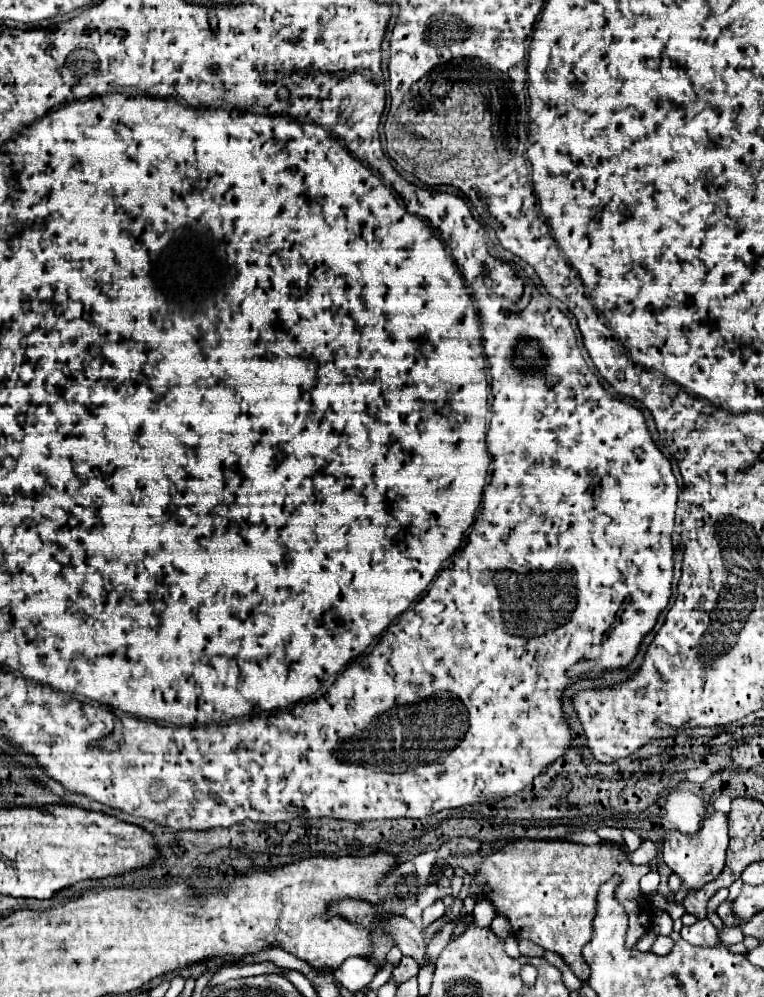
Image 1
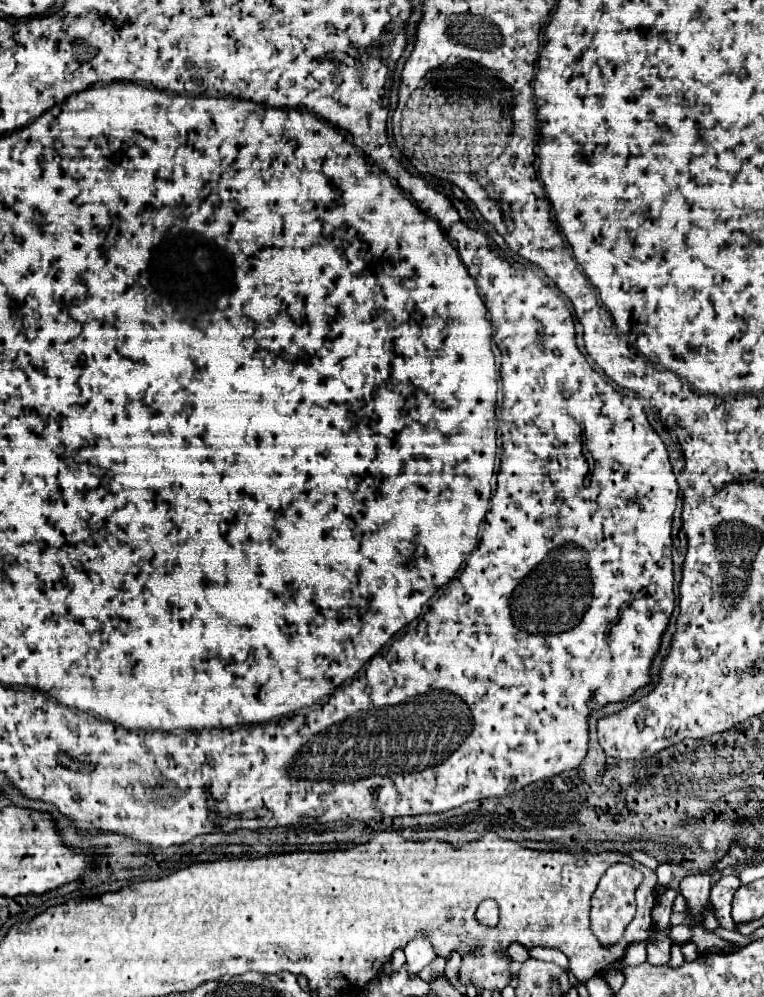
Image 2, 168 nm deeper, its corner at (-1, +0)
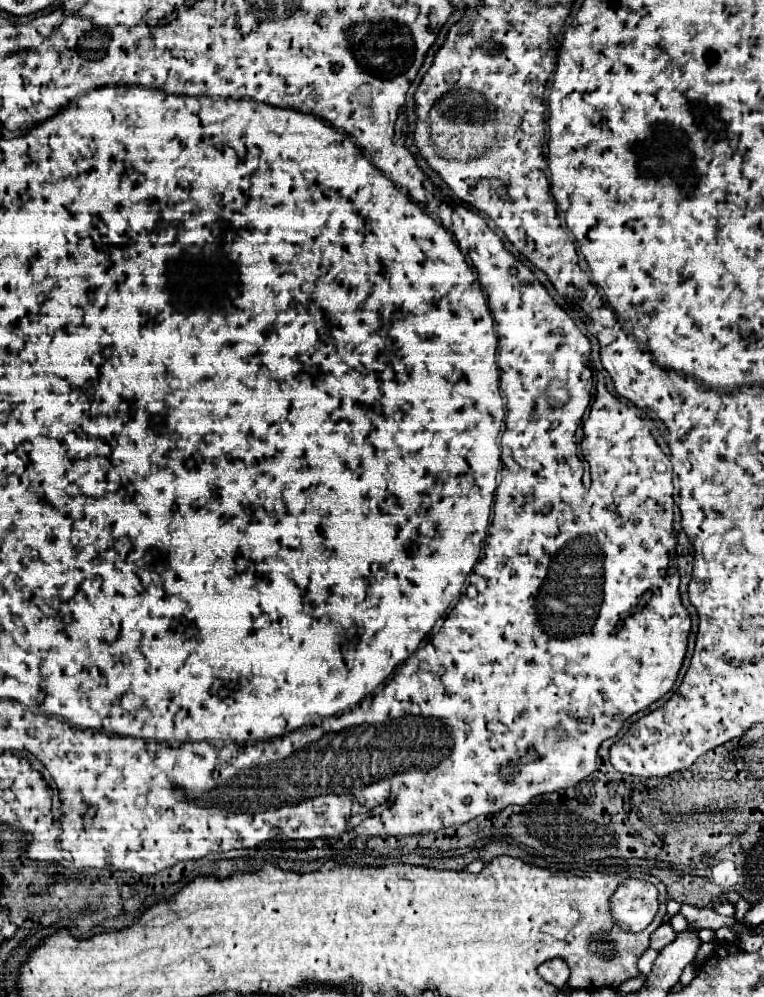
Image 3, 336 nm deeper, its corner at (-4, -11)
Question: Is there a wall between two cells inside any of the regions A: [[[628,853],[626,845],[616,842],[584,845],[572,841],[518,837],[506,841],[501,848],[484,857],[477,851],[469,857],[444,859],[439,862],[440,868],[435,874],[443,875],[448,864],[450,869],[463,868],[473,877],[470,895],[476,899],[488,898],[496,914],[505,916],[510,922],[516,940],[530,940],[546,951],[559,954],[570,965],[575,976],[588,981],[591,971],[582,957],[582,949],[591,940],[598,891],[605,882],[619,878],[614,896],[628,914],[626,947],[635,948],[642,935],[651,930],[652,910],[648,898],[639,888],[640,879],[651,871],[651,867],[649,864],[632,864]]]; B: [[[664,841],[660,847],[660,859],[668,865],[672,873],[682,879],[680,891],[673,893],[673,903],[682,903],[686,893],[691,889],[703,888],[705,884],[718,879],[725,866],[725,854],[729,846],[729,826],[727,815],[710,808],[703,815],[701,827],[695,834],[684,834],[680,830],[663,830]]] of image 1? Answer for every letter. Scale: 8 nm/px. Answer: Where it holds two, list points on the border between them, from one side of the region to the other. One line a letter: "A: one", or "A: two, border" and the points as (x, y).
A: one
B: one

